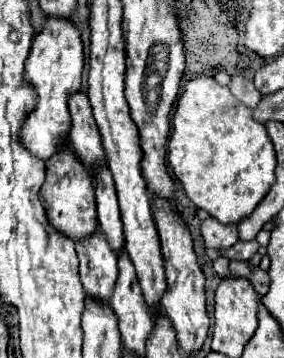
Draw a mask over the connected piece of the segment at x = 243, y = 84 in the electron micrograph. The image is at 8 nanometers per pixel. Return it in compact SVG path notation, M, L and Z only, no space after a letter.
M231 76L229 90L231 90L231 94L233 94L239 102L243 102L243 104L249 106L249 108L255 108L257 102L261 100L261 94L259 94L257 88L253 86L253 82L251 82L251 80L245 80L243 76Z

